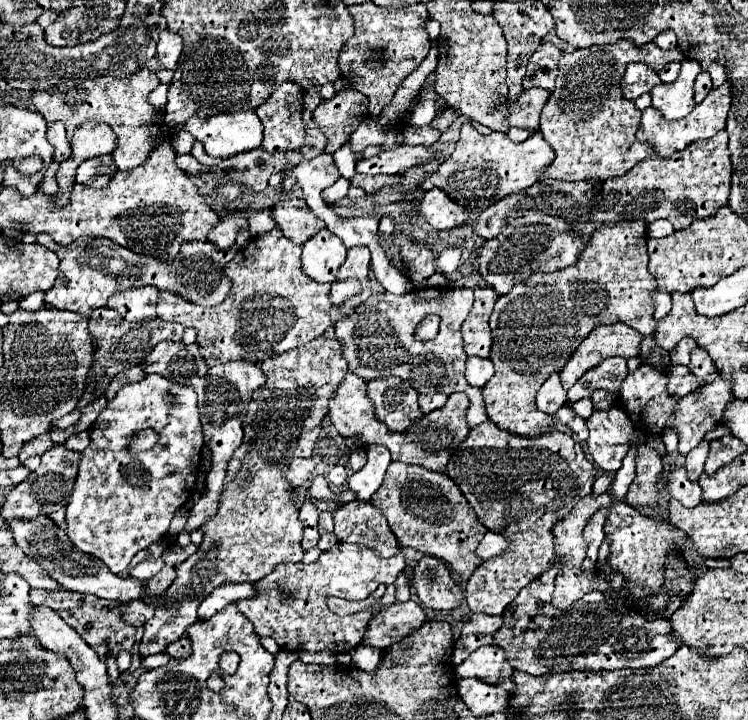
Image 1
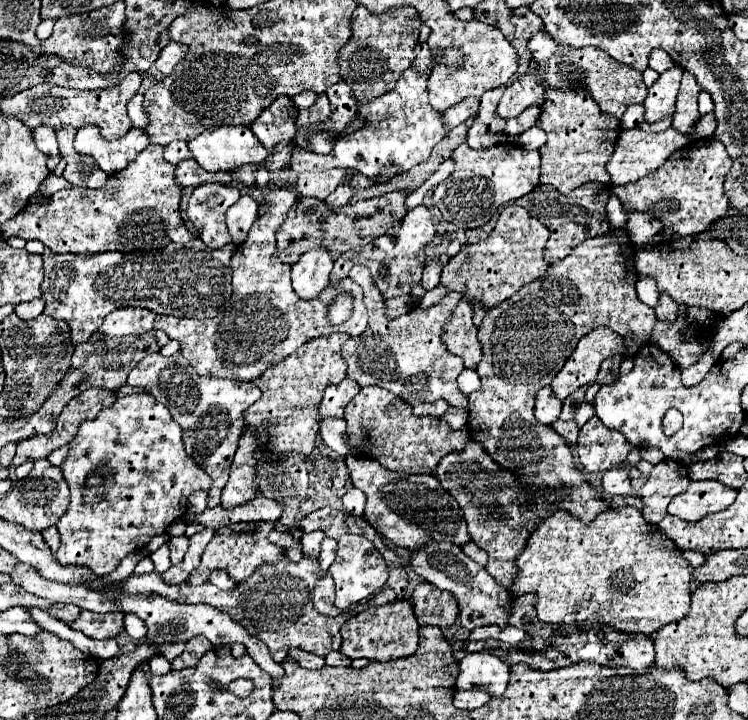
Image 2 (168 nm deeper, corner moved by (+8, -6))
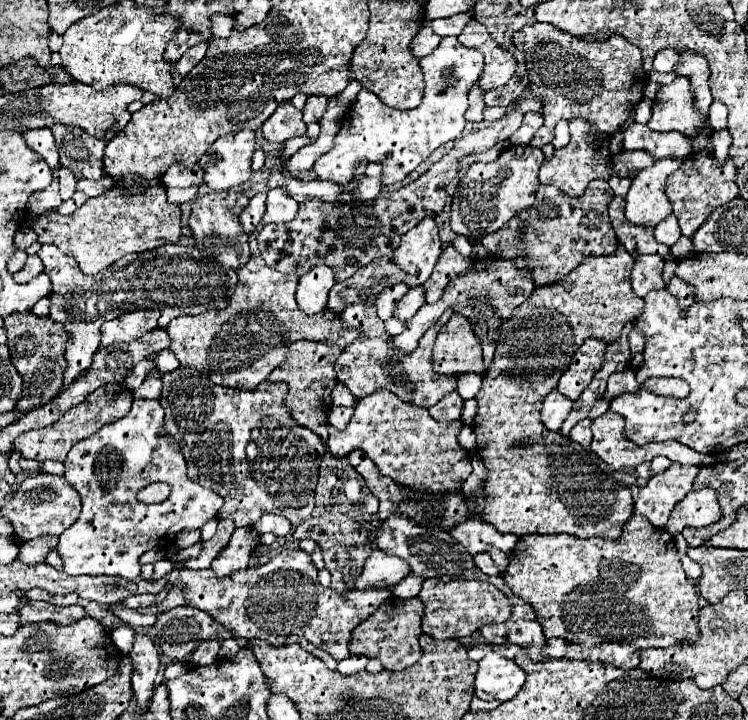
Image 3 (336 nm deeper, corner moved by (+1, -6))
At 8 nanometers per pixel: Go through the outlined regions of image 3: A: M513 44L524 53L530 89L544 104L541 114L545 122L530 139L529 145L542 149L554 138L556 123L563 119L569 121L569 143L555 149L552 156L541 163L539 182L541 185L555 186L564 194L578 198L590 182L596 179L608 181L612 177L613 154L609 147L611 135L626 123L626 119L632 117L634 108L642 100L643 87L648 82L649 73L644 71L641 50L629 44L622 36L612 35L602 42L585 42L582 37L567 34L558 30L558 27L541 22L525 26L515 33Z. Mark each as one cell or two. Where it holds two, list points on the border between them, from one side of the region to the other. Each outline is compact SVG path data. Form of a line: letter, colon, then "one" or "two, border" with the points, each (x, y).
A: two, border (568, 120), (581, 116), (588, 120), (598, 131), (610, 135)

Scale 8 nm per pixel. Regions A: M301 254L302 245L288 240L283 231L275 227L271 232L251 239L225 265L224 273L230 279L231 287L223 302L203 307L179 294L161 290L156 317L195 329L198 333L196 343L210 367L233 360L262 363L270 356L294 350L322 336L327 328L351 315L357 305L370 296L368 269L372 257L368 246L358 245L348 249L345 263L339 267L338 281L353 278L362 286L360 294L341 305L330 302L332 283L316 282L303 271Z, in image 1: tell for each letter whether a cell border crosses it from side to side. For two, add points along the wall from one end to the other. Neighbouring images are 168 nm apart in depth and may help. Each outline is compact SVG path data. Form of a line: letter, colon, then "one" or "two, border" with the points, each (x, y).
A: one

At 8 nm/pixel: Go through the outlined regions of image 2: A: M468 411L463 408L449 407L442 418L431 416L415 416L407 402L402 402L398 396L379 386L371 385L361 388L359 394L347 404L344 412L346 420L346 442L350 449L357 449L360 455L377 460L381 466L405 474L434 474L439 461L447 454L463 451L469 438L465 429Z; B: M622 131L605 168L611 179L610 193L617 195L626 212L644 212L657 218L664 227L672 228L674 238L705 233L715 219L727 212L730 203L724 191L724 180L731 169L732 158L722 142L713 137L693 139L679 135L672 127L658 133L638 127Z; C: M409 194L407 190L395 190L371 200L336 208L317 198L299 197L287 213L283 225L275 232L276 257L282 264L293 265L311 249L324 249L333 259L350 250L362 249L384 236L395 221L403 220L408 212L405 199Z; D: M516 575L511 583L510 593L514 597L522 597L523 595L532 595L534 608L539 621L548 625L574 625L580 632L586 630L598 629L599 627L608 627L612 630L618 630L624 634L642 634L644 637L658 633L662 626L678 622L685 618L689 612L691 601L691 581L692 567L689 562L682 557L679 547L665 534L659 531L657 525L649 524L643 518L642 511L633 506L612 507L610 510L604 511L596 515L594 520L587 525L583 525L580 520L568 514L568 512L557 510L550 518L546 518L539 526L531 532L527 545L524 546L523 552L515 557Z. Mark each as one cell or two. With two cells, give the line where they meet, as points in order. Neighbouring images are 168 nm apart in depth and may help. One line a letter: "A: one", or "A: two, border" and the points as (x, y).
A: two, border (441, 419), (451, 428), (464, 428)
B: two, border (693, 139), (677, 149), (658, 167), (639, 179), (611, 186)
C: one
D: one

